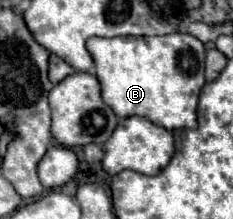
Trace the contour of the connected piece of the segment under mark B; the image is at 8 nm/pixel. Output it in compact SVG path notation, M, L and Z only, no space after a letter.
M192 34L164 36L120 36L120 38L90 38L88 52L96 64L104 102L116 110L118 118L142 116L166 130L196 128L198 94L204 86L206 48Z

